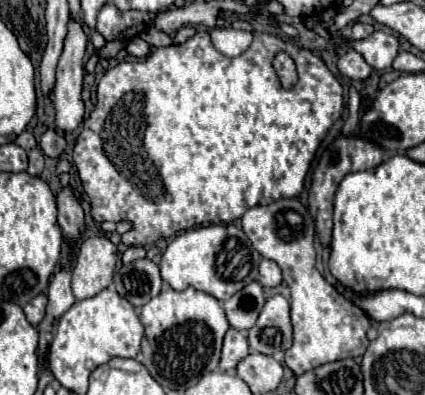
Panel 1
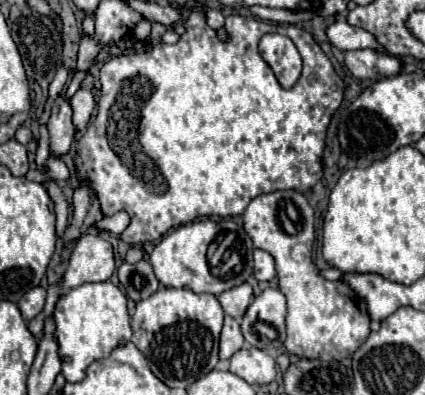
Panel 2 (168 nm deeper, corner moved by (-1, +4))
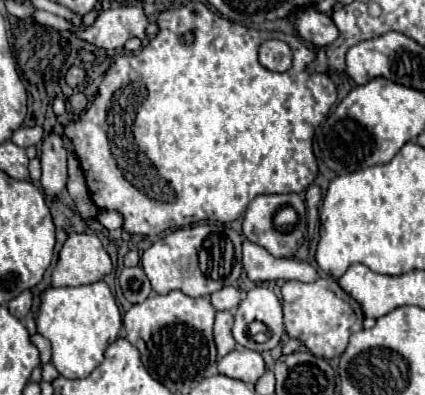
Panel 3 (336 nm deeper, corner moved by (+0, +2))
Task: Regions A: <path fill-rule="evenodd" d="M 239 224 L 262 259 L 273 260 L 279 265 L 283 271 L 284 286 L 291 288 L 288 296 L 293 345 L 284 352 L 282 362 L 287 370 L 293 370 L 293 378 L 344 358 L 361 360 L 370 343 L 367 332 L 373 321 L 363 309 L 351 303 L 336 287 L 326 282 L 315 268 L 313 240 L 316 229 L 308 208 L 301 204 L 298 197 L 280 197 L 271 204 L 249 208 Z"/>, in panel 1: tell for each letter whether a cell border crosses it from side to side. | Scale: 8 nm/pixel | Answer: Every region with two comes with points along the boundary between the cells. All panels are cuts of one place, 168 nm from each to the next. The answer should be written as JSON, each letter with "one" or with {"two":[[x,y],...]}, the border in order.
{"A":"one"}

